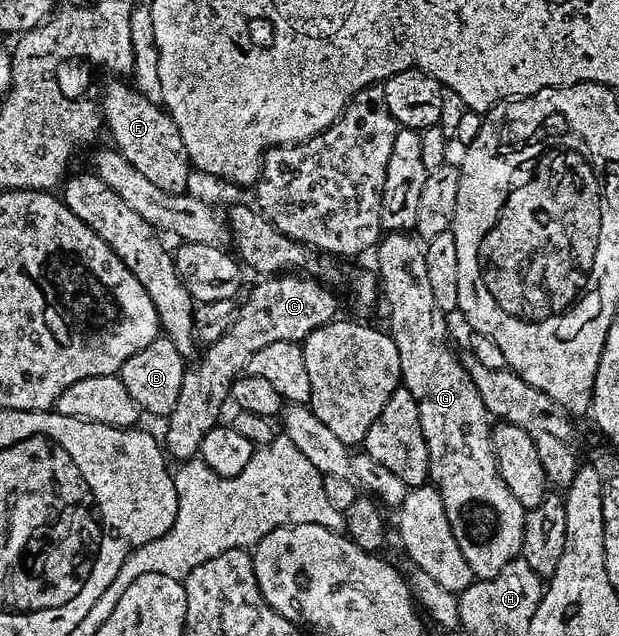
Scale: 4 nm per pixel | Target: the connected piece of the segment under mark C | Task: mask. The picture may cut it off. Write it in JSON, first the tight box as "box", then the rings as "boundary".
{"box":[163,274,338,462],"boundary":[[[273,274],[262,280],[265,280],[262,284],[254,286],[245,305],[238,307],[235,322],[227,334],[219,342],[208,345],[193,365],[198,364],[185,373],[175,410],[164,421],[163,444],[177,462],[194,459],[200,453],[205,432],[217,427],[222,419],[221,403],[230,399],[232,384],[245,372],[247,362],[251,362],[257,351],[271,346],[271,342],[303,342],[319,326],[331,323],[338,315],[337,296],[333,293],[336,291],[320,279],[305,274]]]}

